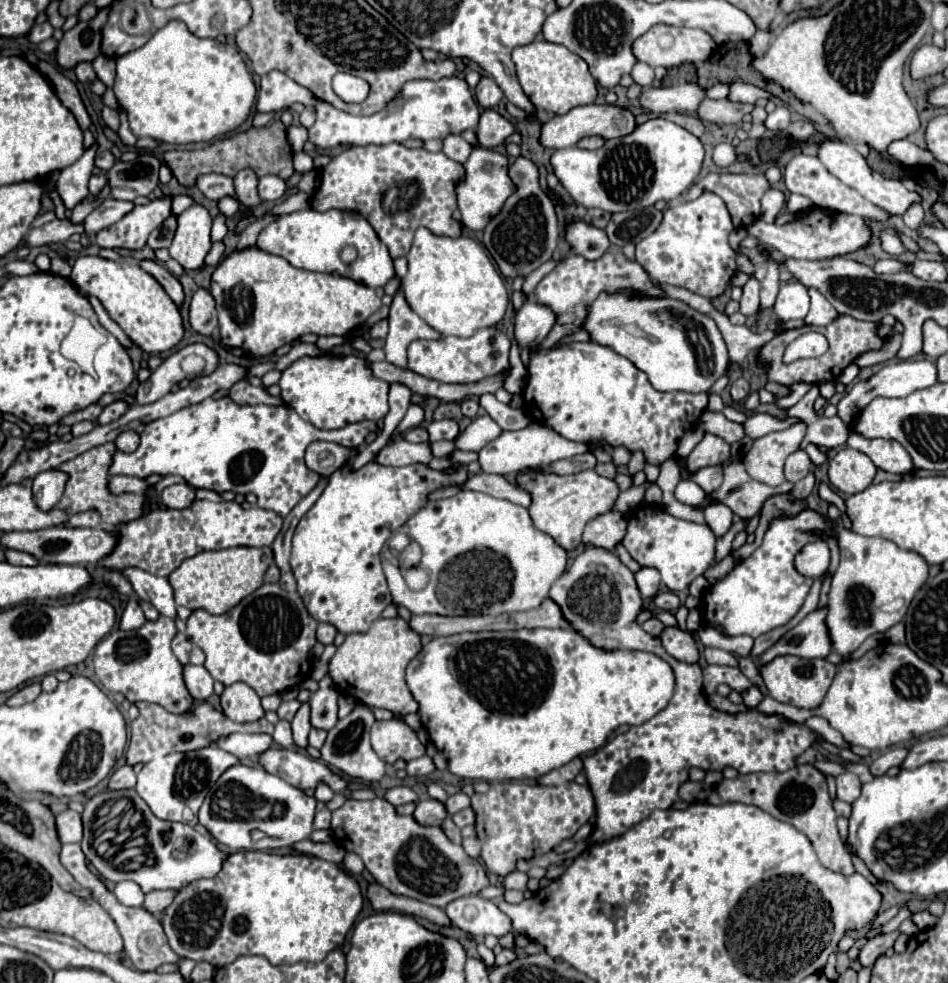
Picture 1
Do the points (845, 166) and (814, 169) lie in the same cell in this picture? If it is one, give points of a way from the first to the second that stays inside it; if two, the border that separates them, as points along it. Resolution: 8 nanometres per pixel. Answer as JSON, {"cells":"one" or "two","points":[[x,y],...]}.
{"cells":"two","points":[[816,154],[830,174],[836,176],[846,186],[853,188],[866,200],[869,200],[872,204],[882,208],[882,210],[891,215]]}

